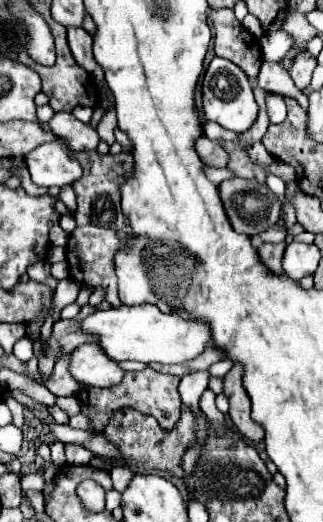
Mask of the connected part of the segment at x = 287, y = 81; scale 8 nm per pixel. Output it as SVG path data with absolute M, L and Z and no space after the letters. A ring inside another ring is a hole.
M265 60L256 80L257 86L263 88L265 92L277 92L277 94L293 96L295 100L299 100L301 108L307 110L307 96L303 96L303 92L299 92L295 88L295 84L291 82L291 76L285 70L281 70L281 66L277 62Z

